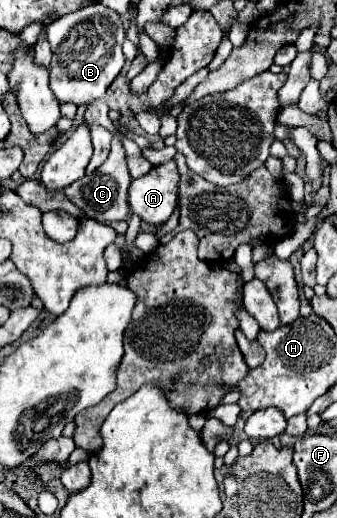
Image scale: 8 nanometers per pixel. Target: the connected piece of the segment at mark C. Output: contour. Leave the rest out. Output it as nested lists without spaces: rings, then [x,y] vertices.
[[[114,135],[108,159],[92,175],[86,175],[80,181],[72,183],[68,189],[64,189],[64,193],[90,219],[96,219],[98,223],[120,221],[120,219],[128,219],[128,213],[130,213],[128,211],[128,187],[130,187],[130,183],[132,183],[132,177],[130,177],[128,167],[126,167],[126,153],[122,147],[122,139],[118,135]]]

